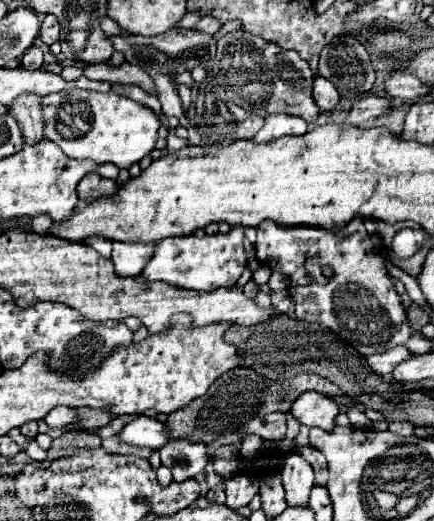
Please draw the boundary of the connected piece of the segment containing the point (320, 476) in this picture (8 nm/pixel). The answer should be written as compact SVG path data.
M293 446L291 450L301 452L301 454L307 458L307 462L313 466L313 470L315 470L315 484L325 484L325 482L327 482L327 462L325 462L325 458L321 456L321 452L317 452L317 450L311 448L311 446L299 446L299 448Z

